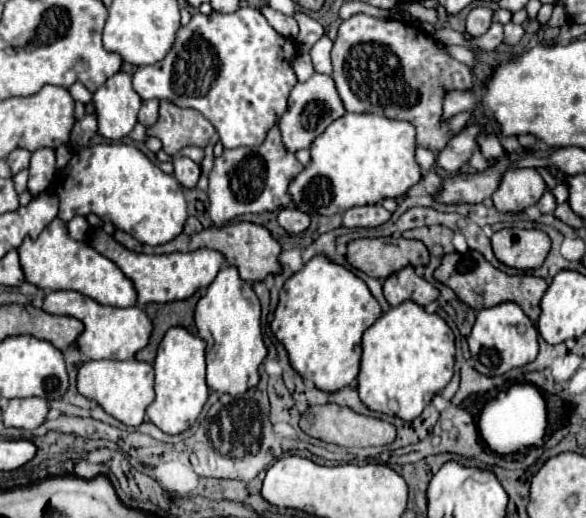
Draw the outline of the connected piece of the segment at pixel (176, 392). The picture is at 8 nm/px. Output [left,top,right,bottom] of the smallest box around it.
[146,327,208,435]

